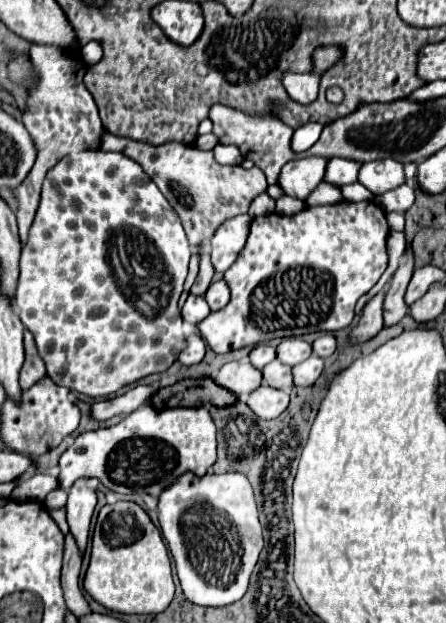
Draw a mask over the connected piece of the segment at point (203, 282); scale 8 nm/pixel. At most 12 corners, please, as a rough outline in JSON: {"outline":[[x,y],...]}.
{"outline":[[201,255],[201,269],[191,287],[193,295],[205,295],[211,279],[211,267],[209,255]]}

